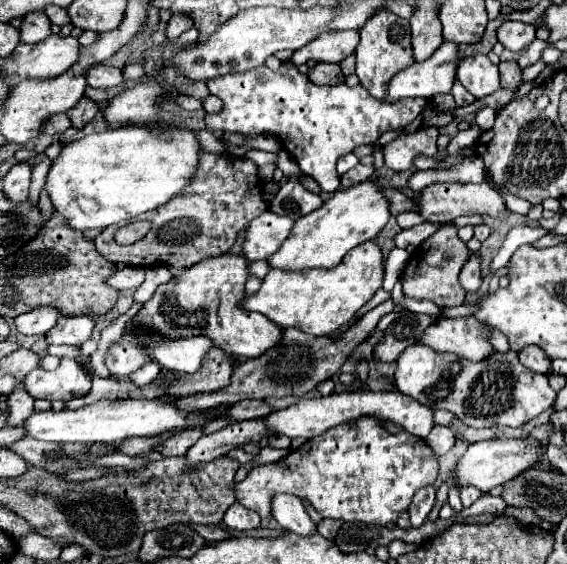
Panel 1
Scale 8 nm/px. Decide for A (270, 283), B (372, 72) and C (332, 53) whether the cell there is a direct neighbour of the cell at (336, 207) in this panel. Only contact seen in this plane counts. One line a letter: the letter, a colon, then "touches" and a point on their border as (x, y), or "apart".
A: touches (322, 267)
B: apart
C: apart

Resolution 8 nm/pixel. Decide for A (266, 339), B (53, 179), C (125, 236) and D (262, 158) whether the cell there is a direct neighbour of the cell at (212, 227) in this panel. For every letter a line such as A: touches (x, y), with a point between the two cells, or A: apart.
A: touches (205, 259)
B: touches (178, 194)
C: touches (133, 241)
D: touches (251, 160)

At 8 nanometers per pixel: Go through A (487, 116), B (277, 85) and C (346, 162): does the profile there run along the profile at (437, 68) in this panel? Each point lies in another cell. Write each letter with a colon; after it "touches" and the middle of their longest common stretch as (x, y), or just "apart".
A: apart
B: touches (404, 98)
C: apart

